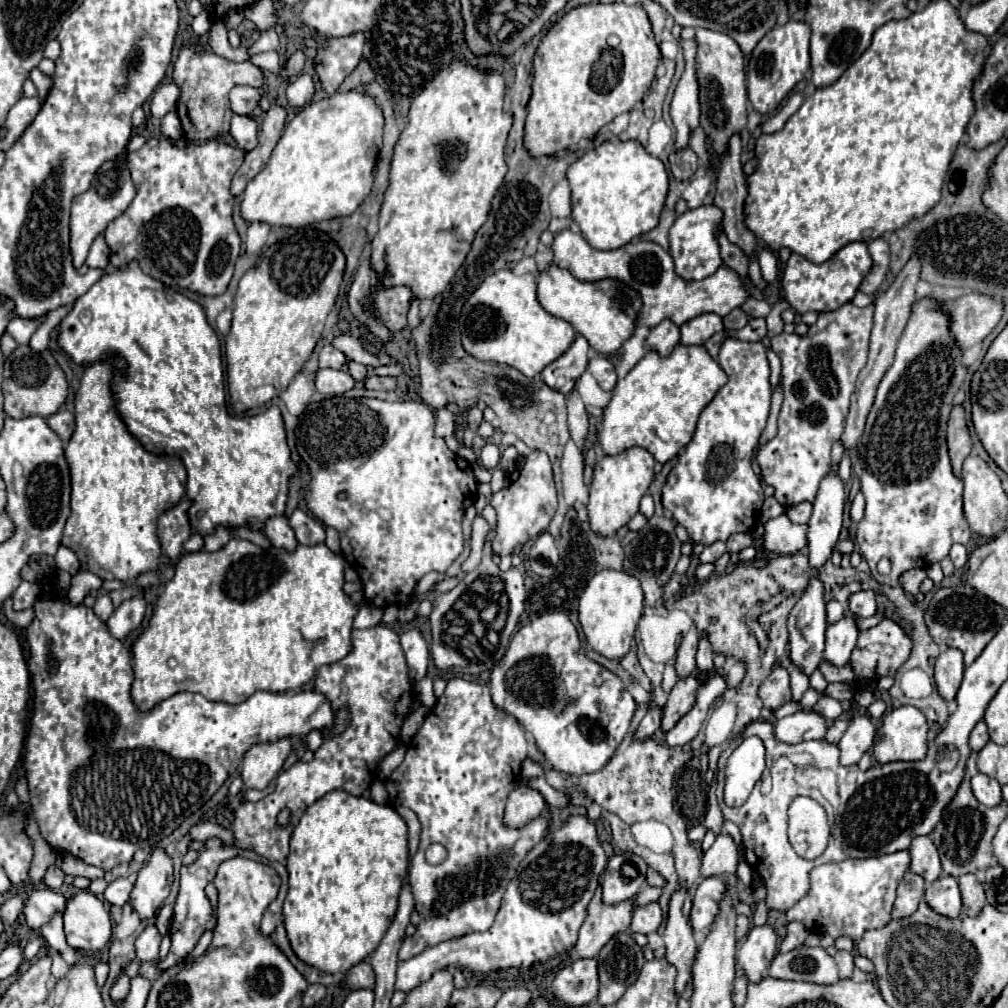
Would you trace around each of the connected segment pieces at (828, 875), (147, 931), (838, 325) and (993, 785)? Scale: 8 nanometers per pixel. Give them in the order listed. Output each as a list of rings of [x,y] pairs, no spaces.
[[[906,850],[874,856],[874,858],[848,858],[842,862],[822,864],[810,872],[812,888],[798,904],[788,910],[788,920],[802,922],[812,934],[830,934],[832,938],[848,936],[854,942],[870,928],[882,928],[890,922],[890,910],[896,898],[896,886],[910,866]]]
[[[150,924],[144,928],[144,932],[136,938],[136,956],[142,962],[154,962],[158,958],[158,946],[162,936],[158,934],[156,926]]]
[[[846,302],[834,312],[818,314],[816,324],[812,324],[808,334],[804,336],[782,332],[772,338],[772,350],[782,360],[784,402],[778,416],[778,434],[768,444],[762,446],[762,450],[756,456],[756,462],[760,464],[764,482],[776,488],[774,496],[784,508],[790,508],[804,500],[812,502],[814,496],[818,494],[818,484],[822,482],[822,476],[830,472],[832,444],[842,436],[844,422],[848,416],[850,396],[854,392],[854,382],[858,378],[858,372],[864,368],[868,360],[872,316],[874,316],[874,302],[868,304],[866,308],[858,308],[852,302]]]
[[[976,774],[972,778],[972,792],[974,796],[988,808],[998,806],[1002,802],[1002,786],[998,784],[998,780],[986,776],[986,774]]]

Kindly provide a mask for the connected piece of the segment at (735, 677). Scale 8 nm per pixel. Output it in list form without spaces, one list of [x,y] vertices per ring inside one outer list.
[[[736,660],[732,666],[728,666],[726,668],[726,684],[728,684],[728,688],[738,686],[742,682],[742,678],[744,678],[744,672],[746,672],[744,662],[738,662]]]

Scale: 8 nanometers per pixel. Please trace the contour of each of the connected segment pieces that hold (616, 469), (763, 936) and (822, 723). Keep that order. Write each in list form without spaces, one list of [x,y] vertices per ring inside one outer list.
[[[628,448],[618,456],[604,456],[594,468],[594,480],[590,484],[588,516],[594,532],[602,536],[614,536],[614,532],[628,524],[628,520],[638,512],[640,498],[646,494],[654,478],[654,456],[646,448]]]
[[[770,924],[754,926],[746,940],[738,946],[738,964],[744,968],[750,982],[762,980],[764,972],[768,970],[778,946],[778,936]]]
[[[796,712],[776,722],[776,738],[786,744],[798,744],[804,740],[820,740],[828,730],[826,718],[816,712]]]

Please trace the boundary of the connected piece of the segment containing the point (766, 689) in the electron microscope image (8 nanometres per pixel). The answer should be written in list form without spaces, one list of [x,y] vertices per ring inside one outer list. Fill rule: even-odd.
[[[774,666],[772,674],[760,686],[760,698],[764,702],[764,708],[768,710],[778,710],[782,704],[792,700],[790,676],[786,668]]]

